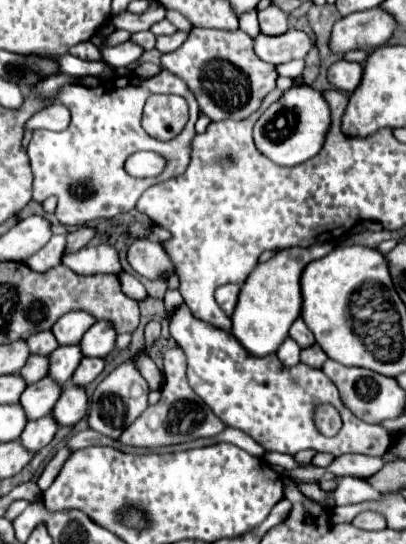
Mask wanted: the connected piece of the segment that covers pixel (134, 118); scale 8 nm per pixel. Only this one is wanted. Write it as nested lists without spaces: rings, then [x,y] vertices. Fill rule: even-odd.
[[[162,70],[160,74],[152,76],[152,78],[136,78],[136,76],[112,76],[112,80],[102,80],[98,86],[94,88],[86,88],[80,84],[64,84],[58,94],[52,98],[52,104],[62,104],[70,110],[72,120],[70,126],[62,132],[50,132],[50,130],[34,130],[30,144],[28,144],[28,158],[30,158],[30,166],[32,166],[32,174],[34,174],[34,200],[36,202],[44,202],[48,196],[58,196],[58,206],[56,206],[56,218],[66,224],[66,226],[84,226],[86,222],[98,220],[98,218],[114,218],[116,214],[122,212],[130,212],[136,206],[136,200],[142,196],[142,192],[146,188],[150,188],[152,184],[158,182],[166,182],[170,178],[176,178],[180,174],[184,174],[188,160],[190,160],[190,140],[194,138],[196,130],[194,124],[198,120],[198,102],[194,98],[194,94],[186,88],[186,84],[176,78],[174,74]],[[152,94],[178,94],[182,96],[188,106],[190,106],[190,120],[184,126],[184,130],[172,138],[172,140],[154,140],[152,136],[148,136],[144,132],[144,128],[140,126],[142,120],[142,108],[148,100],[148,96]],[[138,150],[154,150],[166,156],[168,164],[166,170],[156,176],[156,178],[146,178],[146,180],[138,180],[138,178],[130,178],[124,172],[124,162],[130,154],[138,152]]]

